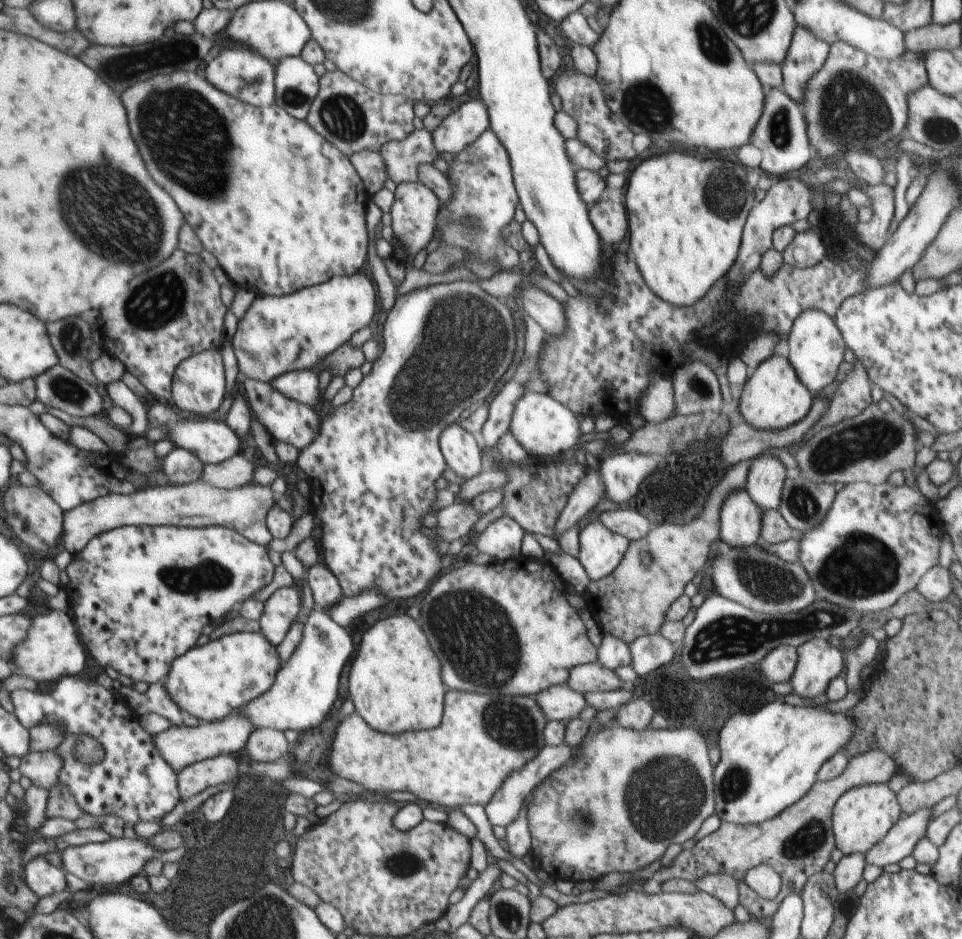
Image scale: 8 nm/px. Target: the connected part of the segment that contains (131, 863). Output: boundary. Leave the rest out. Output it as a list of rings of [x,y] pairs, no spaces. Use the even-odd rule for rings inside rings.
[[[142,837],[110,839],[103,843],[70,846],[62,852],[64,872],[70,872],[90,884],[122,884],[138,876],[147,862],[160,857],[158,848]]]

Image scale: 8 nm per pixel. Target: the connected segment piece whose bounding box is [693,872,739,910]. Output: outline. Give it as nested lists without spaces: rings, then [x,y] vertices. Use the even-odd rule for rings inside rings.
[[[725,872],[706,873],[703,877],[697,878],[693,883],[698,890],[718,898],[718,900],[721,900],[724,905],[732,910],[739,904],[738,881]]]

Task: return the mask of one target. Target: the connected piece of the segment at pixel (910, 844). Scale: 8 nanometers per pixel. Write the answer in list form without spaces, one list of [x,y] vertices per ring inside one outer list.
[[[930,807],[909,815],[902,814],[888,834],[866,852],[866,864],[885,867],[911,855],[917,842],[927,836],[927,826],[932,818],[933,810]]]

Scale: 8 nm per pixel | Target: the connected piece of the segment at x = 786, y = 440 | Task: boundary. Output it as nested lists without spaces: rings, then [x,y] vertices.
[[[818,395],[813,399],[809,413],[802,418],[802,420],[799,420],[795,425],[790,425],[789,427],[778,429],[776,431],[757,429],[746,421],[738,424],[737,427],[731,427],[727,432],[727,435],[722,438],[722,446],[720,446],[720,450],[722,450],[722,458],[724,458],[728,464],[735,465],[742,461],[749,461],[756,455],[768,453],[768,450],[772,450],[772,448],[788,449],[791,445],[798,445],[803,440],[803,437],[806,436],[808,432],[812,431],[815,424],[826,414],[830,403],[831,400],[828,397]]]

